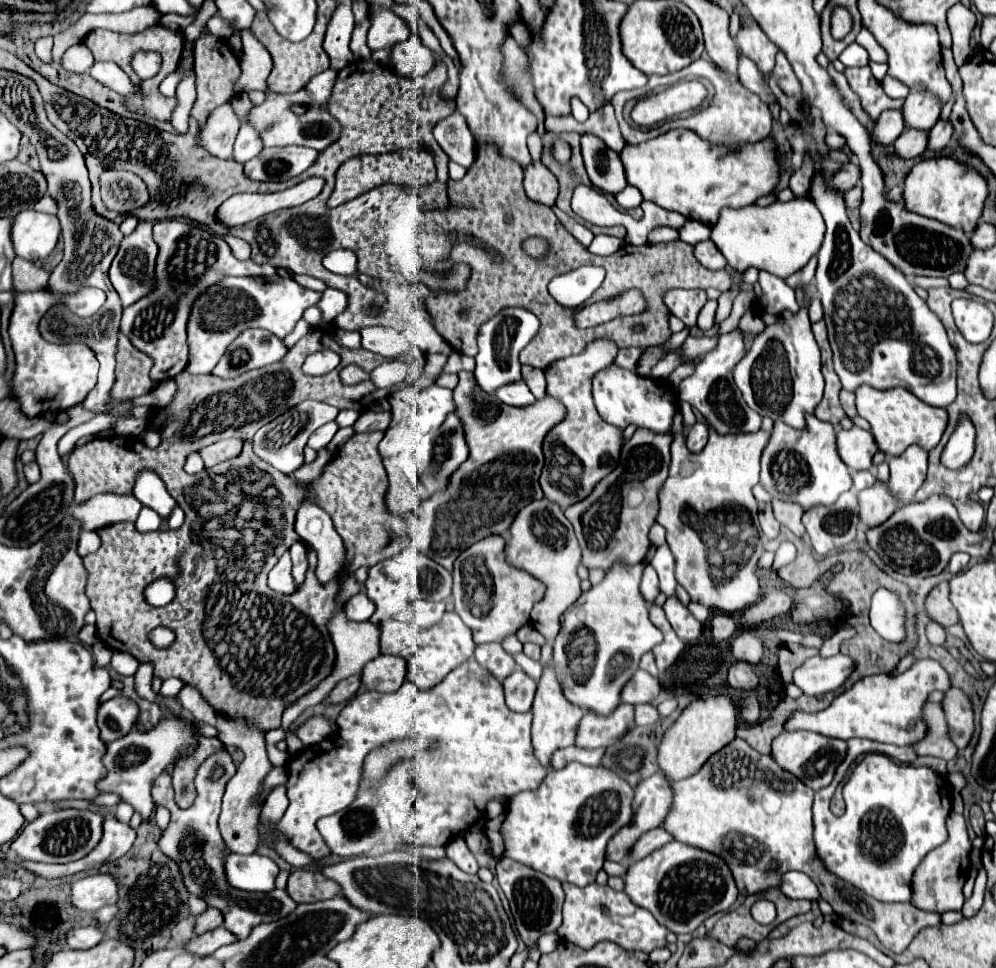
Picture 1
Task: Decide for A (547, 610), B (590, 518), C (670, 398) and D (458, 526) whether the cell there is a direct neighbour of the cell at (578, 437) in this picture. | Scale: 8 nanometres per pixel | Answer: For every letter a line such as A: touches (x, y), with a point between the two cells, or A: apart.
A: touches (554, 502)
B: touches (601, 480)
C: touches (595, 404)
D: touches (544, 437)

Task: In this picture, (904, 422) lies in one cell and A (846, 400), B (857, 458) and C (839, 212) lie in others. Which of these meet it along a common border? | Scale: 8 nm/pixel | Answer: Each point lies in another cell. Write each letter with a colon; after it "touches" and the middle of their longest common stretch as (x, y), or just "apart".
A: touches (855, 404)
B: touches (874, 440)
C: touches (905, 389)

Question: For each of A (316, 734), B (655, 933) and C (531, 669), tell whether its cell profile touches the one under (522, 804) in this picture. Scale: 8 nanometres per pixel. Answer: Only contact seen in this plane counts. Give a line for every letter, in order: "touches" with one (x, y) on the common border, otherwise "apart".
A: apart
B: touches (578, 885)
C: apart

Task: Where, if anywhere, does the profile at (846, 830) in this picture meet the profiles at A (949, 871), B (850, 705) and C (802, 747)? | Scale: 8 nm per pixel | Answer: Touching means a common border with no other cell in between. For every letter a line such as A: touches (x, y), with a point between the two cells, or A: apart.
A: touches (927, 853)
B: touches (880, 742)
C: touches (836, 768)

